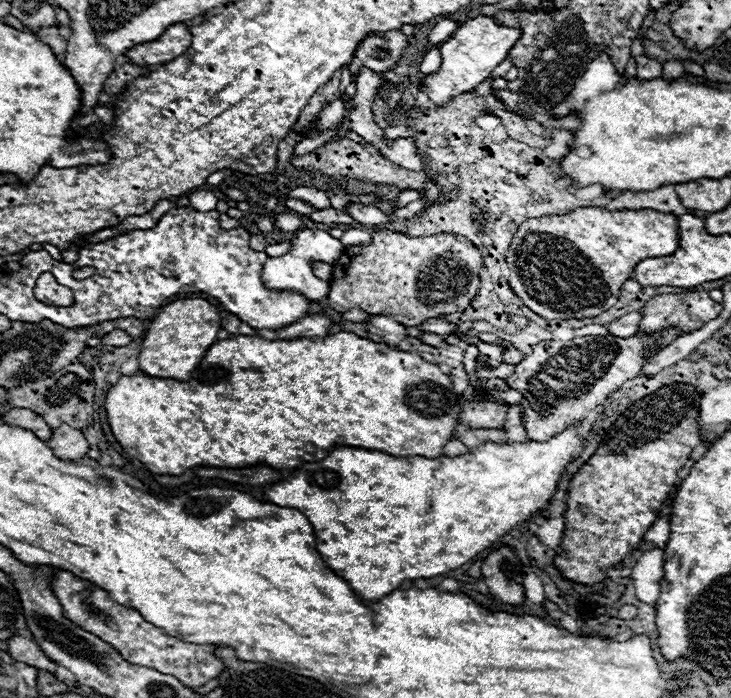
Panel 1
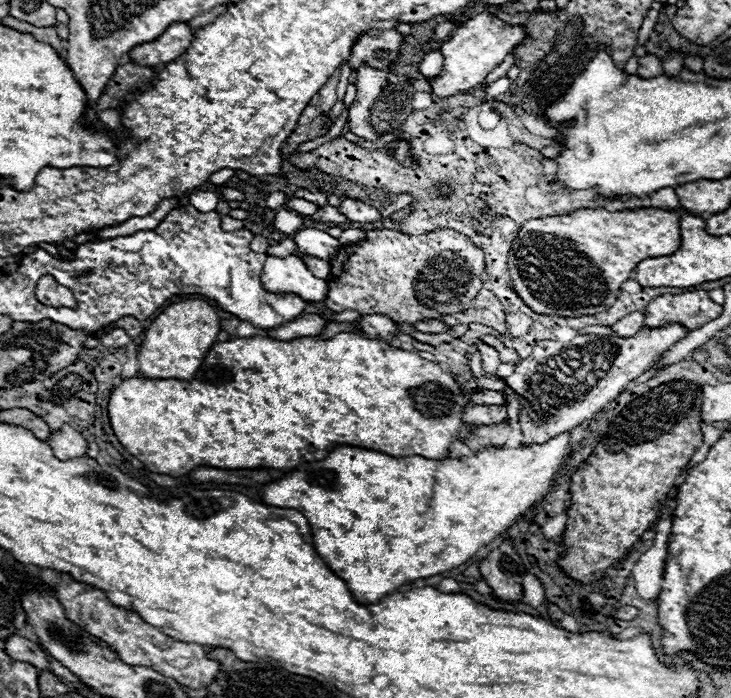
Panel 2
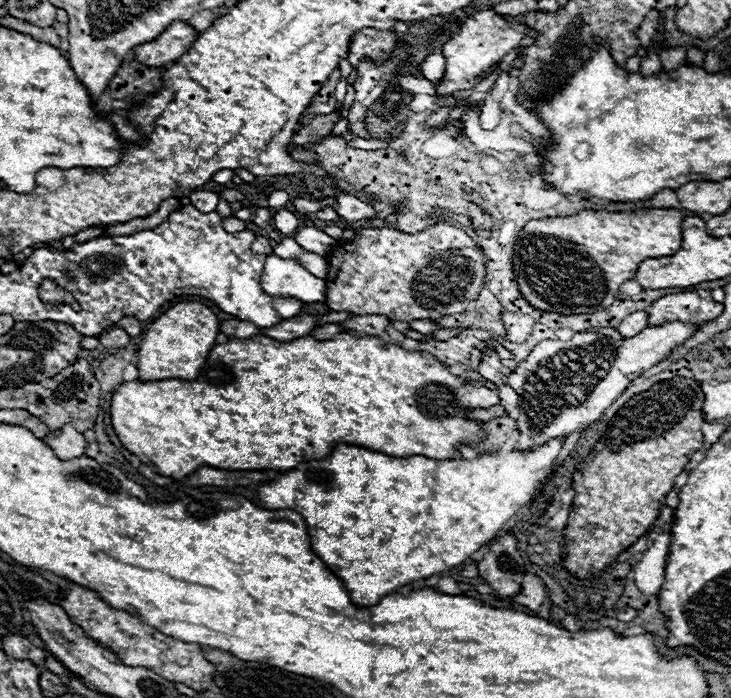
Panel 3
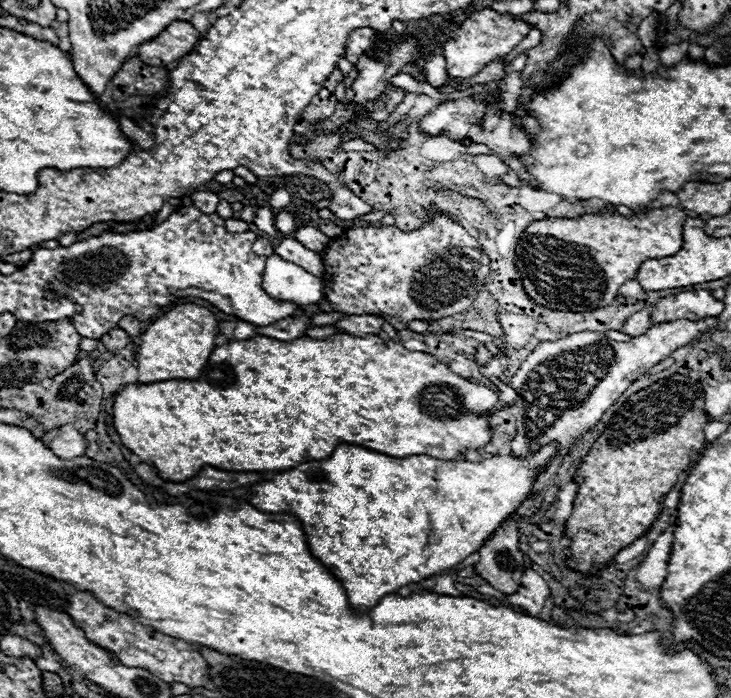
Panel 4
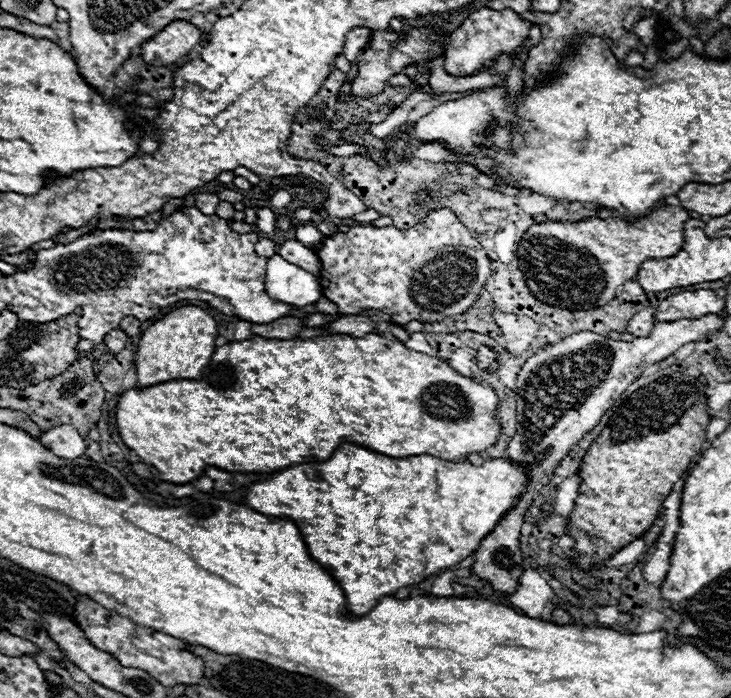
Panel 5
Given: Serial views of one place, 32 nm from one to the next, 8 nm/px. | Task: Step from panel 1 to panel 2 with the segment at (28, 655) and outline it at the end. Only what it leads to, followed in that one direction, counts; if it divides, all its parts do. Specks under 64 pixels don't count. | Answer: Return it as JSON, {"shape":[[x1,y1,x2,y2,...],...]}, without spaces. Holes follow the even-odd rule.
{"shape":[[10,636,6,640,6,654,14,660,20,660,20,662,28,662,32,666,36,666,38,670,52,670,50,662,48,662,48,656,46,652,34,644,32,640,28,638,20,638,20,636]]}

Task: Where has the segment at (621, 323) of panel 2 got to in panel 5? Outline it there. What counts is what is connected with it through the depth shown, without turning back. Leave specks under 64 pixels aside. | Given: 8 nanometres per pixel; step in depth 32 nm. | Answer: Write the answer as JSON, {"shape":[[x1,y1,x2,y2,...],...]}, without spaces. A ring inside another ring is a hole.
{"shape":[[644,308,644,310,636,312,630,318,630,322,626,326,626,332,632,334,632,336,648,336,648,332,652,330,654,324,656,324,654,322,654,310,652,308]]}

